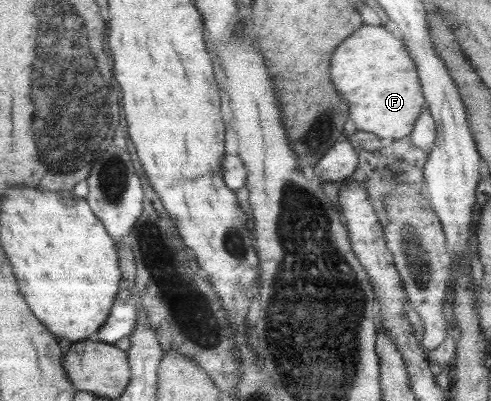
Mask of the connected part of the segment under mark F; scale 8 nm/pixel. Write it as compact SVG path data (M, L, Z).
M362 25L336 49L332 55L332 84L338 90L342 99L348 101L350 119L354 121L357 130L362 130L378 136L380 139L407 139L416 123L416 119L426 106L422 95L420 80L414 60L408 54L402 40L388 32L384 26Z

